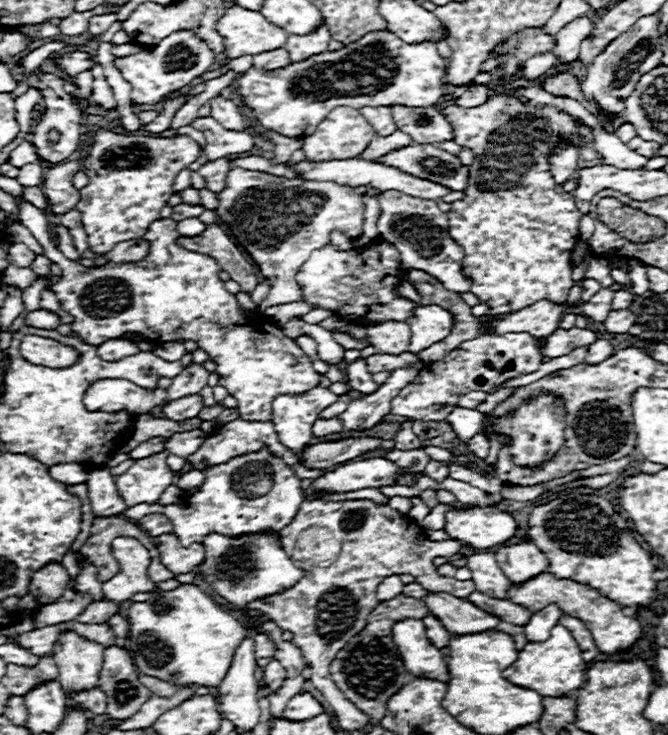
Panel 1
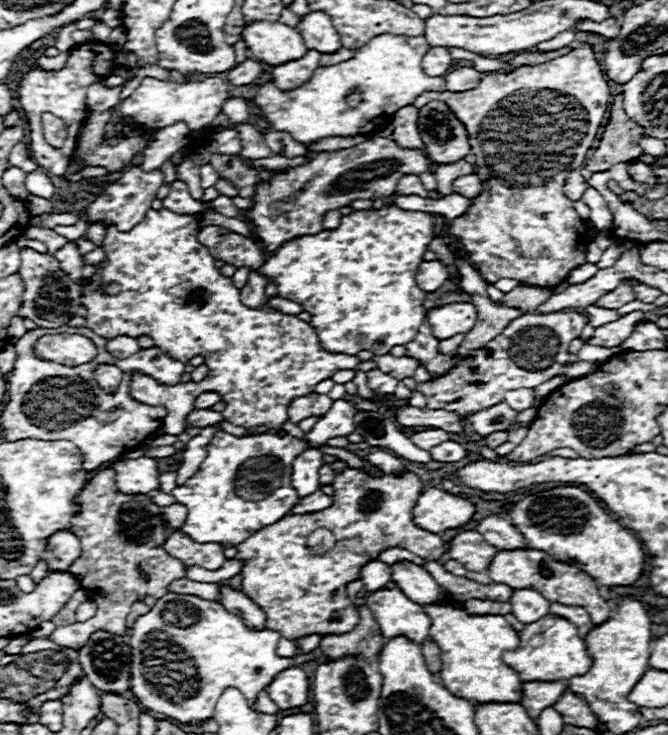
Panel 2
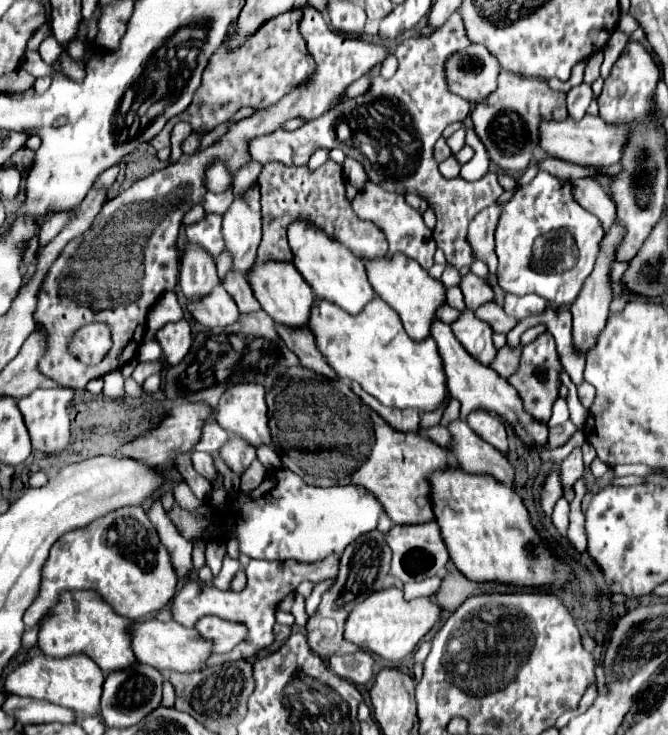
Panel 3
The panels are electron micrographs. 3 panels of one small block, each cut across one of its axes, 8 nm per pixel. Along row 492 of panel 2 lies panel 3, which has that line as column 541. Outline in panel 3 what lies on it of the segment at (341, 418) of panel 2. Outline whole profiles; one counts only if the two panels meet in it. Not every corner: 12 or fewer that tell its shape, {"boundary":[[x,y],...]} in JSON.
{"boundary":[[540,172],[504,206],[498,284],[572,304],[602,222]]}

